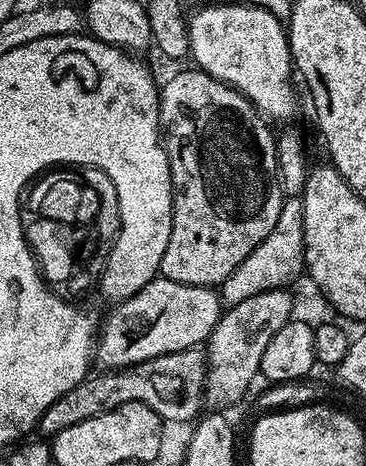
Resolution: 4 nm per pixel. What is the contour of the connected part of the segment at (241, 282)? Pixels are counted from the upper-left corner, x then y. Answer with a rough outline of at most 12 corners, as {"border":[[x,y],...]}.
{"border":[[301,198],[220,284],[226,307],[285,288],[304,267]]}

